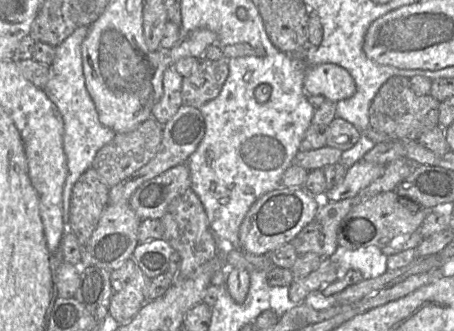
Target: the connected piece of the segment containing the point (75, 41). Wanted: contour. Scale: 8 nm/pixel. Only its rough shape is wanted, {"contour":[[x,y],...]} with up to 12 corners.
{"contour":[[78,27],[55,47],[42,89],[64,124],[68,174],[72,189],[115,132],[98,119],[83,74]]}

